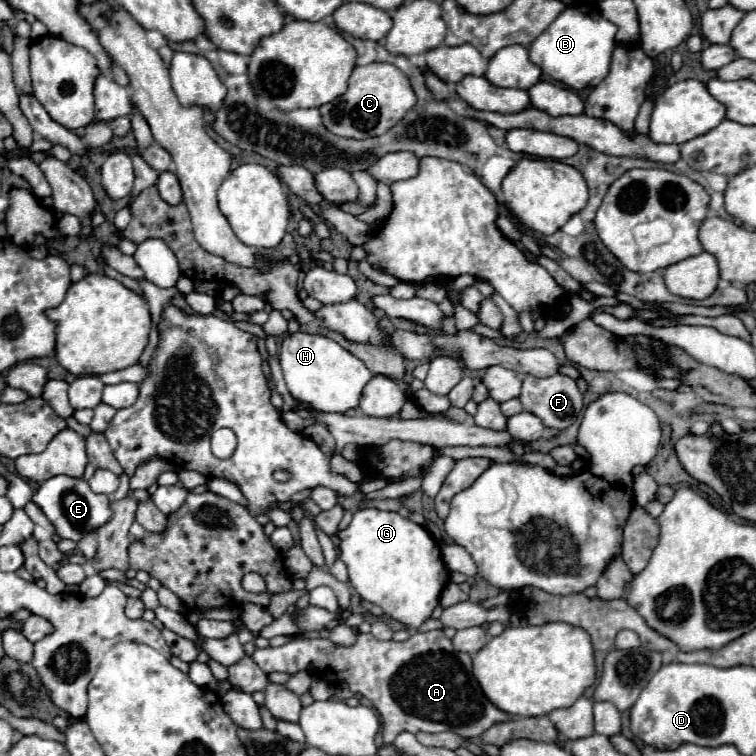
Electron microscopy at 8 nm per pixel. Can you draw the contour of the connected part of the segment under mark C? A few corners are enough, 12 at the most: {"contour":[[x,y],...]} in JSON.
{"contour":[[357,65],[321,105],[333,135],[369,139],[415,105],[395,65]]}

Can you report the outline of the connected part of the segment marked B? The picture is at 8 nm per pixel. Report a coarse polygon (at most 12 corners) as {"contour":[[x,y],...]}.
{"contour":[[597,3],[567,7],[529,47],[581,91],[609,73],[617,27]]}

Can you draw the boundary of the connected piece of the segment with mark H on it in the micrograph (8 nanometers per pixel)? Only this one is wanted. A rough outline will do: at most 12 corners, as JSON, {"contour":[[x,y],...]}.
{"contour":[[323,335],[283,339],[289,393],[319,411],[357,407],[373,377]]}

